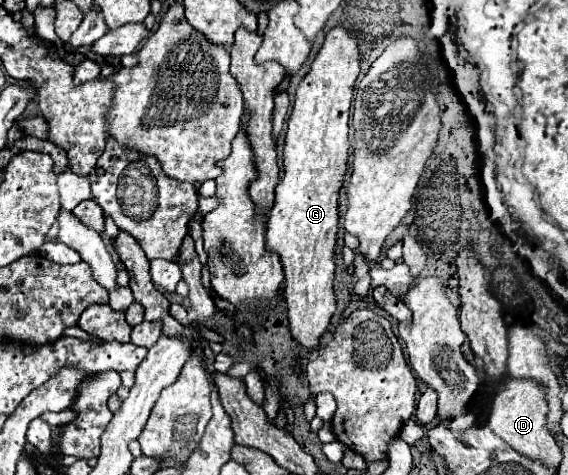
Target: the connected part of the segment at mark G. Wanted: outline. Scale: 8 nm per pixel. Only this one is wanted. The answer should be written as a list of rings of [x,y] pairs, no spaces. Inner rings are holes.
[[[333,26],[325,42],[315,56],[311,70],[299,82],[295,94],[295,106],[287,122],[287,136],[283,148],[283,178],[275,188],[275,204],[269,210],[267,222],[267,250],[281,256],[285,266],[285,300],[289,306],[289,326],[293,338],[305,346],[315,348],[321,334],[327,330],[335,312],[335,244],[339,232],[339,190],[345,182],[349,160],[349,108],[353,98],[353,86],[359,76],[359,46],[355,38],[343,26]]]

